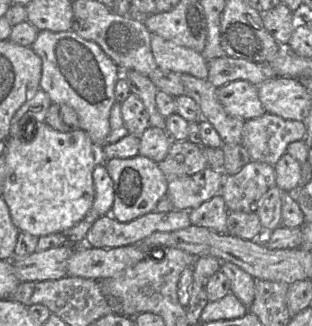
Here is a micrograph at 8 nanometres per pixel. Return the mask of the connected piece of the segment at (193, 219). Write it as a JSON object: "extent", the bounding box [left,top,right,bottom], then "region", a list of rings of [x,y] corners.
{"extent":[188,193,229,233],"region":[[[219,193],[199,207],[188,211],[191,225],[208,228],[217,233],[227,233],[229,210]]]}

